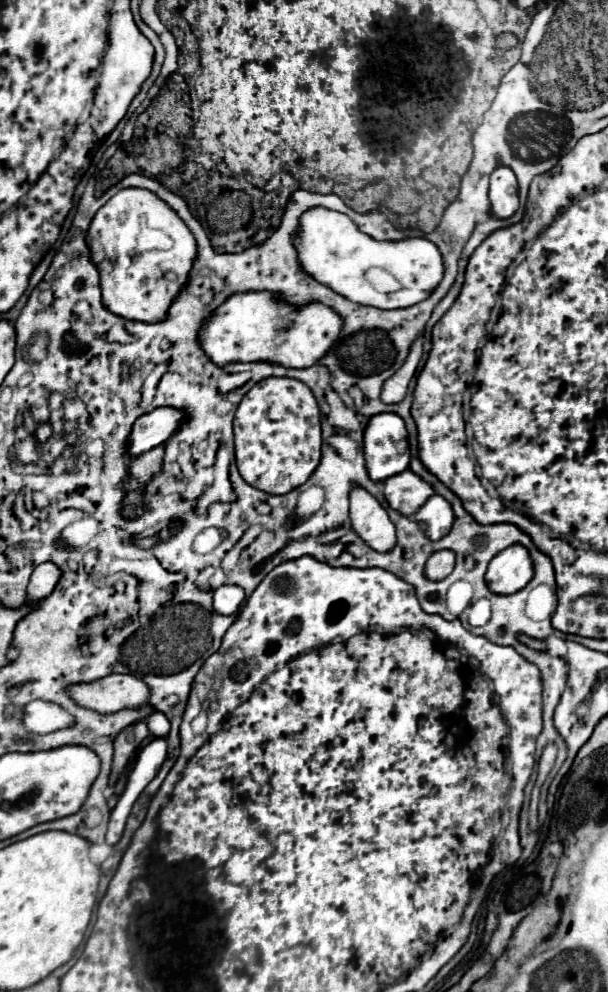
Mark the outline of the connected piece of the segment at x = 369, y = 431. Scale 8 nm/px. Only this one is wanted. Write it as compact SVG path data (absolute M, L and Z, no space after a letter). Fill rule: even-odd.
M376 414L368 420L364 430L364 458L368 476L382 482L410 464L408 432L398 414Z

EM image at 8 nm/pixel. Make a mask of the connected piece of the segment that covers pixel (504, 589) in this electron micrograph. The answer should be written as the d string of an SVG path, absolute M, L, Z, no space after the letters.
M520 544L508 546L498 552L486 570L488 588L494 594L514 594L522 590L534 576L530 554Z

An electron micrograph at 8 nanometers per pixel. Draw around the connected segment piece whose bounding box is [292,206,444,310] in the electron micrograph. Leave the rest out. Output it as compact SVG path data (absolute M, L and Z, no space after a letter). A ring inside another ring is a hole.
M322 206L308 208L300 216L300 224L292 246L298 254L300 268L320 284L346 296L352 302L376 306L384 310L406 308L426 300L444 274L440 250L426 238L406 238L398 242L378 242L364 232L342 212L334 212ZM370 270L382 270L396 280L400 288L388 290L368 282Z

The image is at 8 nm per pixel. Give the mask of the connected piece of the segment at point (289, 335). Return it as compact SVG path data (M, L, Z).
M238 292L232 294L224 304L220 304L200 326L198 340L210 362L216 366L226 366L232 362L270 362L284 368L310 368L314 366L338 340L342 328L342 316L320 302L308 302L302 306L292 306L284 302L276 292Z

